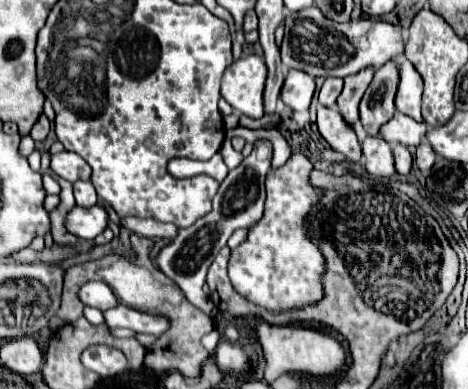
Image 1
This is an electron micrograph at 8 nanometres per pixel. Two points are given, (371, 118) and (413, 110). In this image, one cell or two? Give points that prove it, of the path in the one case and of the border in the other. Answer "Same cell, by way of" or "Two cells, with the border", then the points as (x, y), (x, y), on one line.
Two cells, with the border (397, 112), (395, 106), (395, 96), (397, 93), (399, 83), (399, 61)

